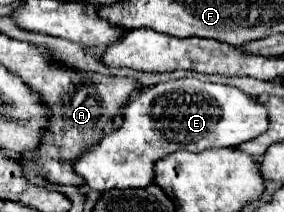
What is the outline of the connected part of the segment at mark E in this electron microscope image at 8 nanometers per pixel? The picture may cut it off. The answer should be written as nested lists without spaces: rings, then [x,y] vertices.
[[[198,78],[170,80],[138,92],[136,100],[128,106],[122,128],[104,134],[88,154],[74,162],[74,170],[94,190],[146,188],[154,182],[154,164],[172,152],[236,148],[238,144],[264,134],[264,130],[268,130],[268,110],[258,98],[252,98],[234,86]]]

